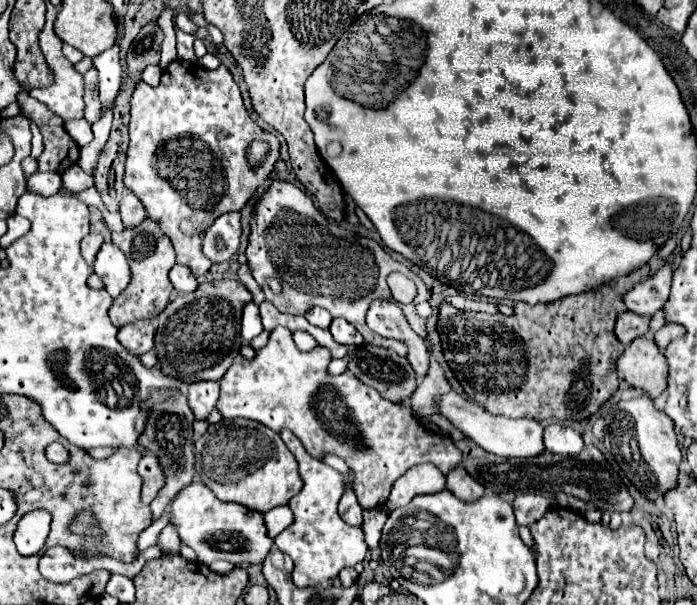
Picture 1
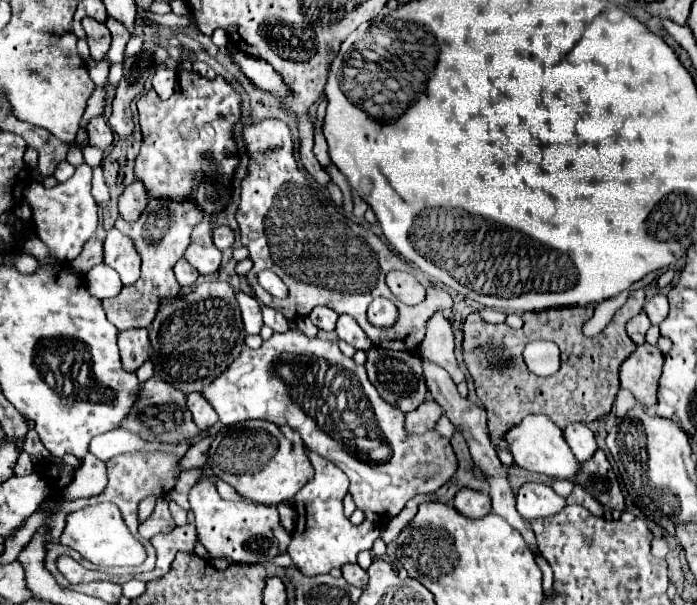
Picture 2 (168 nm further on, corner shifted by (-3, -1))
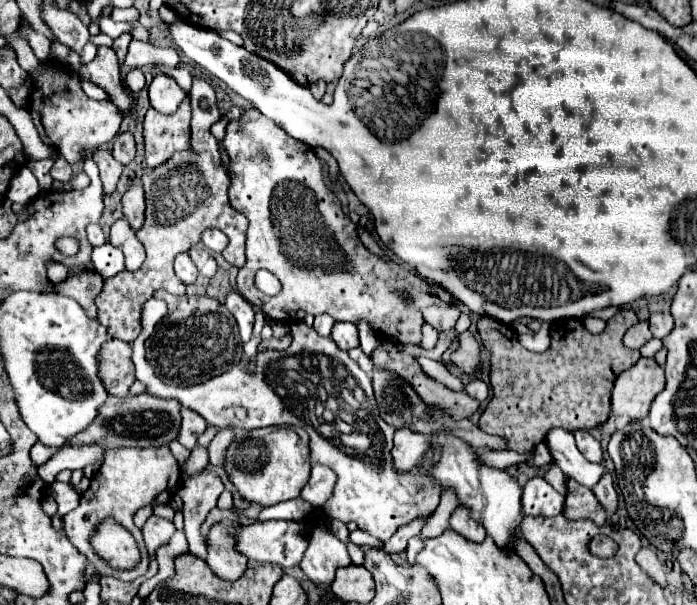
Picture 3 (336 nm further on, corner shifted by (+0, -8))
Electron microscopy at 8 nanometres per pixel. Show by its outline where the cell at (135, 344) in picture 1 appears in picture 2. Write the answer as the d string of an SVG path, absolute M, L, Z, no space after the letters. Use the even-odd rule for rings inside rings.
M128 329L118 333L118 347L126 371L136 371L150 357L148 329Z

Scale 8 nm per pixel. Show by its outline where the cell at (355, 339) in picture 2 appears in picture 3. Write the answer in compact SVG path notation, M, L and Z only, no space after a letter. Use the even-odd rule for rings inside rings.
M335 322L331 338L335 344L339 344L341 350L351 350L351 348L359 346L357 328L355 328L355 324L349 324L349 322Z

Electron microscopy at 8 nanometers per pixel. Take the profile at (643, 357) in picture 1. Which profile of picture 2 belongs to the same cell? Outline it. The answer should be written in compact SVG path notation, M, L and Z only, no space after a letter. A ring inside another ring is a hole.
M638 345L638 349L620 365L620 387L628 389L644 407L656 405L662 365L664 355L656 345Z

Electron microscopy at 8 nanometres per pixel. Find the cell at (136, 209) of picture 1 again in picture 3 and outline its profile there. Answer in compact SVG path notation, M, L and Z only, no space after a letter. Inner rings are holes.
M135 184L131 186L123 198L123 214L127 218L127 222L131 224L133 230L139 230L145 222L145 198L143 198L143 186Z

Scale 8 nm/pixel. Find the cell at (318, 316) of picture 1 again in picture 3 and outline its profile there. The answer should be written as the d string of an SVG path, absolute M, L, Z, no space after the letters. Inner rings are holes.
M319 314L319 316L315 316L315 324L313 324L313 328L317 330L319 336L331 336L331 328L333 328L333 324L335 324L335 320L333 320L331 316L327 316L327 314Z

